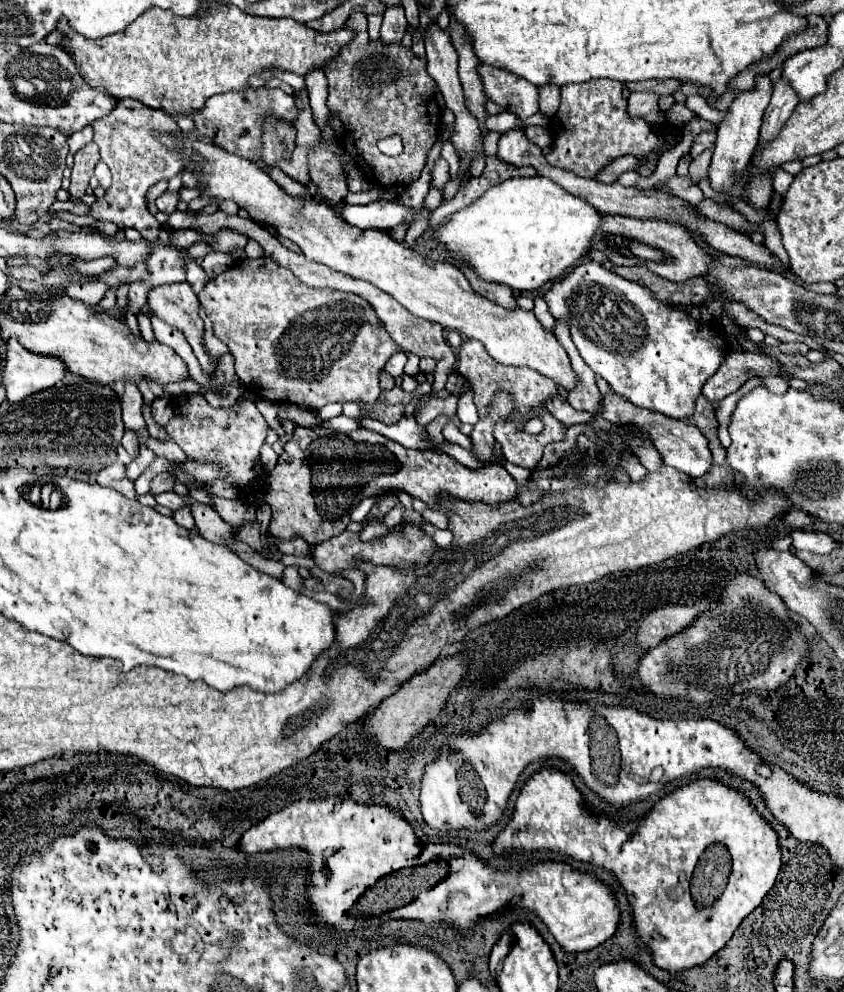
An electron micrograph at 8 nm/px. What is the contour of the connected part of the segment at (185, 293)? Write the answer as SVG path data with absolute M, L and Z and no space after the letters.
M182 282L182 284L152 288L148 292L148 304L154 316L184 332L196 358L202 364L202 370L212 372L216 368L216 360L210 360L204 350L204 344L202 344L204 324L202 324L202 318L198 316L198 298L192 292L190 284Z

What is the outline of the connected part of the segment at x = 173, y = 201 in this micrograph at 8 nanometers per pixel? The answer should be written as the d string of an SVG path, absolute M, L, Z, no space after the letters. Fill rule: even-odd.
M166 190L166 192L156 200L156 206L158 206L158 212L164 212L164 214L170 216L172 212L176 212L178 202L180 202L178 192L170 192L170 190Z

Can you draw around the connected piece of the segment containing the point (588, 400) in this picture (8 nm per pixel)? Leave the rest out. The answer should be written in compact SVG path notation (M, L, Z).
M556 322L554 336L566 350L566 354L570 358L570 366L578 376L578 384L568 392L568 402L576 410L588 410L588 412L596 414L598 406L600 406L600 398L602 398L602 394L596 388L596 374L590 372L590 368L586 368L586 362L578 356L578 350L574 348L574 342L570 340L570 330L566 328L566 324Z

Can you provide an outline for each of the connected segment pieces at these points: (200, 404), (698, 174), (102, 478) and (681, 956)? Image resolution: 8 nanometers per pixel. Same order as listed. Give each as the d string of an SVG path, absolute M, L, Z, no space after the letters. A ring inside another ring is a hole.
M200 392L182 394L182 396L174 398L172 402L178 402L178 404L172 404L174 418L166 424L168 436L192 458L218 460L230 468L230 476L220 474L218 468L200 468L200 466L188 466L188 468L184 468L186 472L190 472L202 484L222 478L238 488L244 488L260 478L260 460L258 458L260 458L260 448L262 448L266 432L268 432L268 424L252 400L246 400L240 396L236 402L236 406L240 406L238 410L212 408Z
M712 148L704 150L700 156L696 156L692 162L690 162L690 182L698 186L698 182L702 178L708 178L706 172L708 172L708 166L710 166L710 158L712 158Z
M112 464L104 470L98 472L98 484L100 486L108 486L108 488L114 488L116 492L124 494L126 498L136 498L136 490L134 490L134 482L126 478L126 468L122 464Z
M550 766L540 768L524 782L520 796L516 798L512 818L504 826L504 830L500 830L494 842L494 854L508 854L516 848L528 850L528 852L542 850L542 848L550 852L562 852L576 860L612 870L620 880L622 888L628 892L636 932L652 950L654 964L672 974L704 964L712 954L724 948L726 942L732 938L734 930L740 926L740 922L762 904L762 898L774 886L782 866L780 842L774 828L756 812L754 806L750 806L750 800L742 792L720 784L720 780L700 778L700 780L688 782L676 788L674 792L666 794L664 798L660 798L644 818L630 820L628 824L620 824L616 820L610 820L608 816L592 814L584 806L580 806L580 794L572 776ZM724 844L732 854L732 874L728 878L728 884L722 896L716 898L710 906L698 906L690 894L690 880L692 880L692 872L698 862L698 856L704 850L726 850Z

